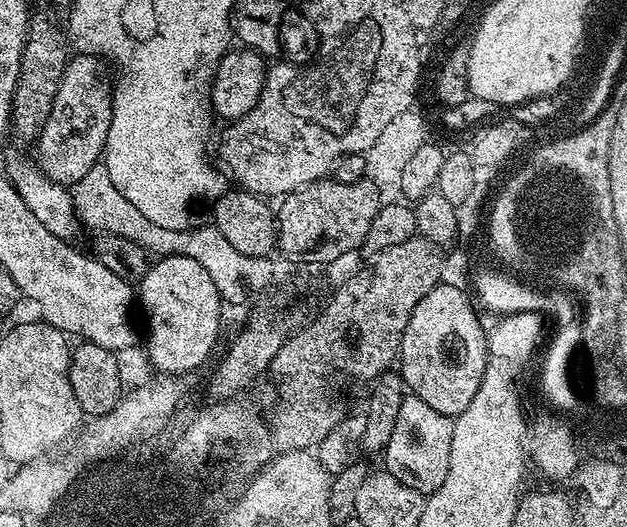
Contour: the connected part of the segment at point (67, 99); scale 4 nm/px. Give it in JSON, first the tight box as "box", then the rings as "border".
{"box":[34,53,112,184],"border":[[[96,53],[73,54],[64,66],[50,117],[34,143],[40,171],[55,183],[76,184],[103,156],[112,120],[112,96],[109,84],[104,84],[104,66],[105,60]]]}

